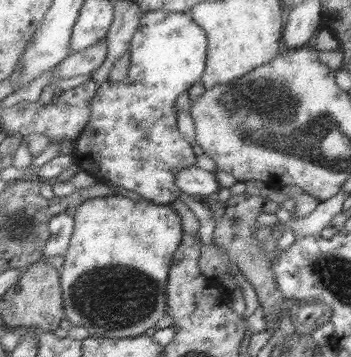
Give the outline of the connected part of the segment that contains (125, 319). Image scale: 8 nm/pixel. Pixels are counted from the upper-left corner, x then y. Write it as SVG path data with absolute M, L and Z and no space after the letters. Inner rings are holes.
M119 194L85 201L73 214L75 228L60 270L65 319L89 329L91 337L137 337L167 315L167 279L175 251L183 239L179 215L167 205L133 201Z

